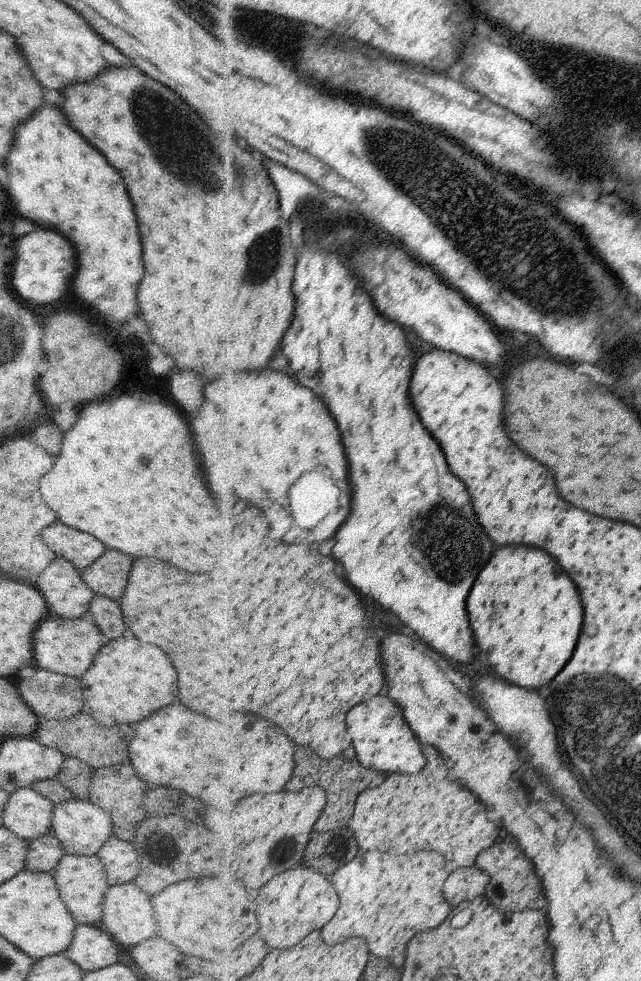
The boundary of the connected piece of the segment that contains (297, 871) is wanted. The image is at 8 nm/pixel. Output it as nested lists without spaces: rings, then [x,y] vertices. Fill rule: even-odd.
[[[303,865],[275,876],[257,893],[257,903],[261,916],[258,948],[289,949],[334,920],[341,907],[341,896],[331,878]]]

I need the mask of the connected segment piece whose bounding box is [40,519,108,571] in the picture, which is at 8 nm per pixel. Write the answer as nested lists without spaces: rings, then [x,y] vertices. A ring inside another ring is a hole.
[[[58,519],[44,529],[40,538],[57,557],[65,558],[81,571],[108,550],[95,536],[70,528]]]

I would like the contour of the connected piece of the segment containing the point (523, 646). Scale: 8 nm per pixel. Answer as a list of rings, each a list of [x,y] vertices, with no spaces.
[[[506,546],[506,548],[500,548],[494,554],[494,560],[490,560],[490,564],[486,564],[486,572],[482,572],[482,580],[478,580],[478,584],[474,584],[474,592],[470,592],[468,610],[470,610],[470,624],[474,624],[476,646],[482,652],[488,654],[488,662],[486,664],[500,678],[506,678],[508,682],[524,686],[524,688],[540,688],[540,686],[548,684],[568,664],[568,660],[574,654],[574,648],[576,648],[576,642],[578,642],[578,636],[580,636],[580,630],[582,630],[582,616],[584,616],[582,604],[580,604],[580,594],[578,594],[574,582],[566,576],[566,572],[562,572],[560,566],[556,564],[556,560],[552,560],[552,556],[548,556],[546,552],[536,550],[536,548],[526,548],[526,546]]]

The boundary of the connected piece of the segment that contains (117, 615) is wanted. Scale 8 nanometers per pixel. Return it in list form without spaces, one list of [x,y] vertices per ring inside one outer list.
[[[94,595],[85,617],[89,617],[91,621],[100,629],[105,642],[116,640],[119,636],[124,635],[124,630],[126,630],[121,604],[119,601],[108,598],[104,595]]]

